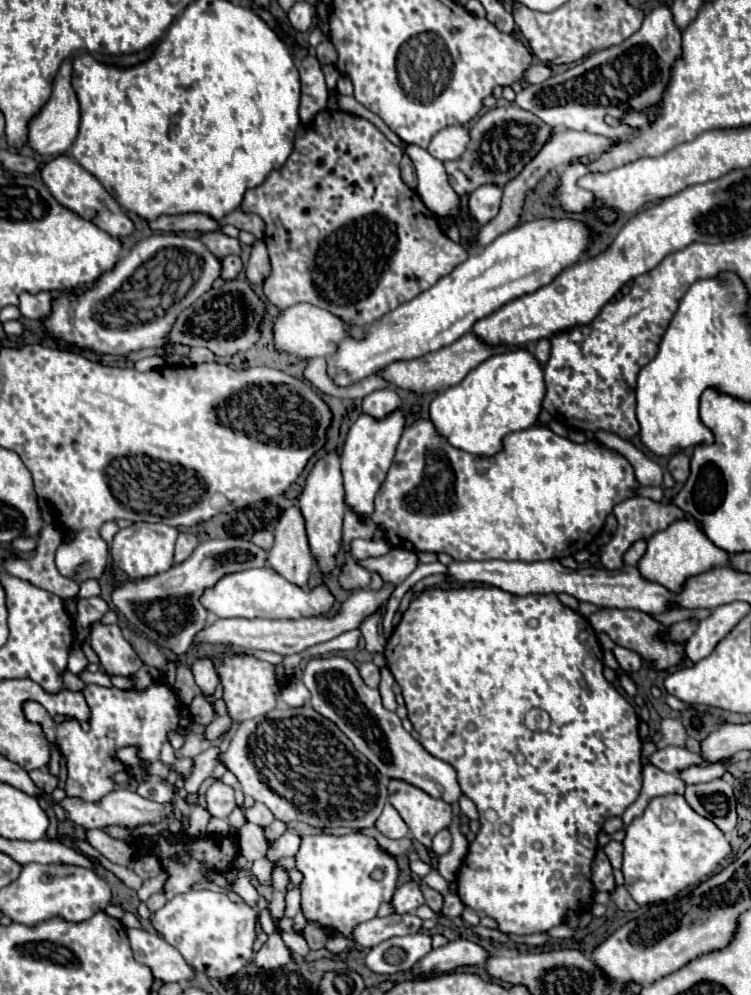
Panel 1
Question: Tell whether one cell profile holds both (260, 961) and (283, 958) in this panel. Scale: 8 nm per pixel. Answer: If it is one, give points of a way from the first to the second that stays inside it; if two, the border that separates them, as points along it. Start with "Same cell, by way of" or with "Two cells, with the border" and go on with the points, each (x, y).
Same cell, by way of (271, 954)

